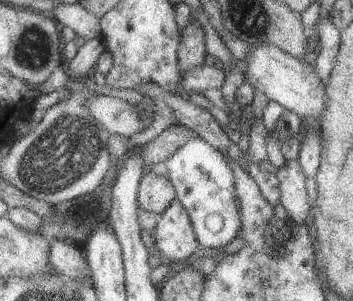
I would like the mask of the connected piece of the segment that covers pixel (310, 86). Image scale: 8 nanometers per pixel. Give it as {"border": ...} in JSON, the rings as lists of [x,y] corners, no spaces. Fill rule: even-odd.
{"border":[[[273,44],[251,45],[247,56],[246,77],[254,87],[255,92],[264,92],[270,100],[277,101],[285,109],[295,112],[301,118],[321,118],[327,106],[327,86],[321,82],[321,77],[314,66],[291,56],[284,48]]]}

